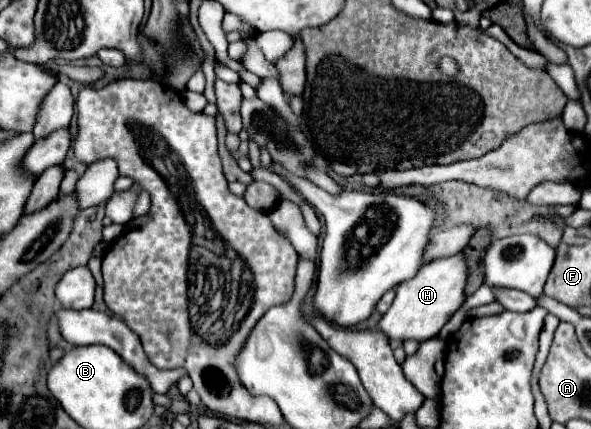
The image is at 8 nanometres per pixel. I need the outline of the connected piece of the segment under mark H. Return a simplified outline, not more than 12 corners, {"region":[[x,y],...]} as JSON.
{"region":[[462,255],[396,287],[378,321],[390,341],[426,341],[464,303]]}

